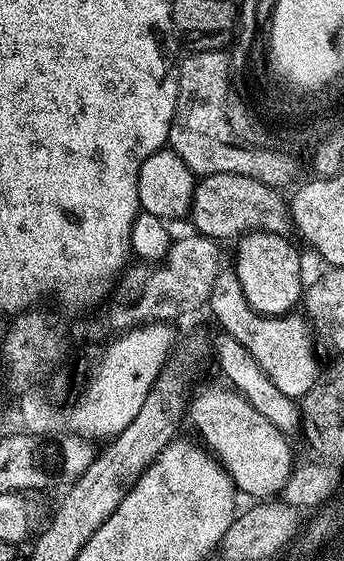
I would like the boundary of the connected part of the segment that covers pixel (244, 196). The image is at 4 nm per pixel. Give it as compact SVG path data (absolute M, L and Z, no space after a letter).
M208 173L196 184L189 221L195 224L196 234L212 239L235 239L248 231L276 233L290 238L293 233L291 211L285 197L279 193L282 192L276 186L249 179L249 175Z

